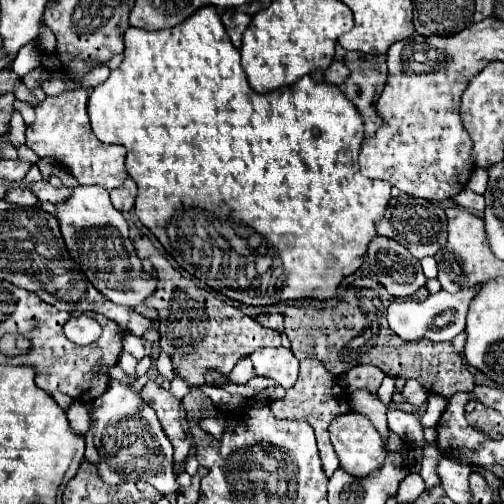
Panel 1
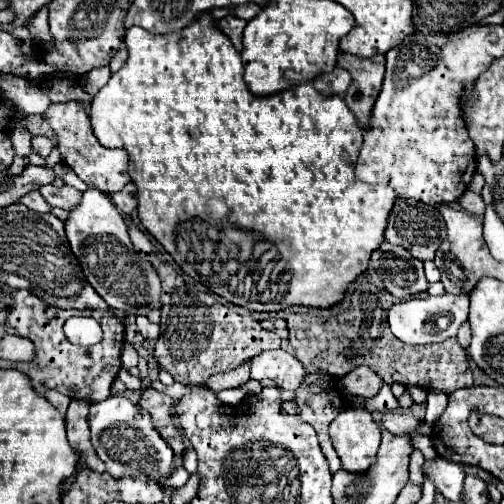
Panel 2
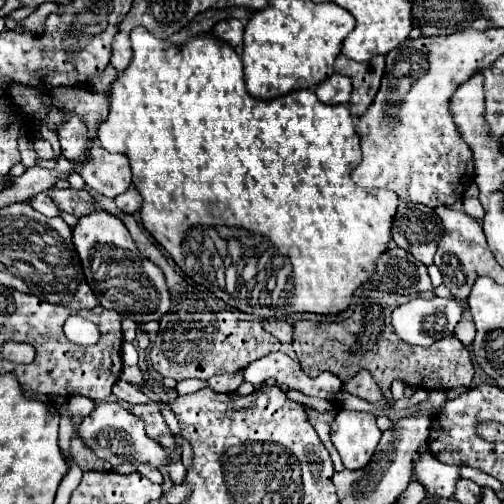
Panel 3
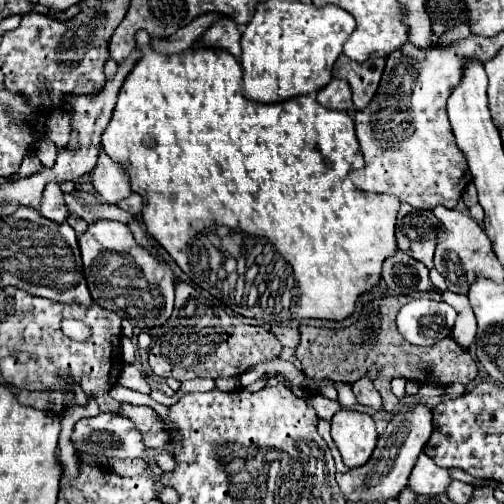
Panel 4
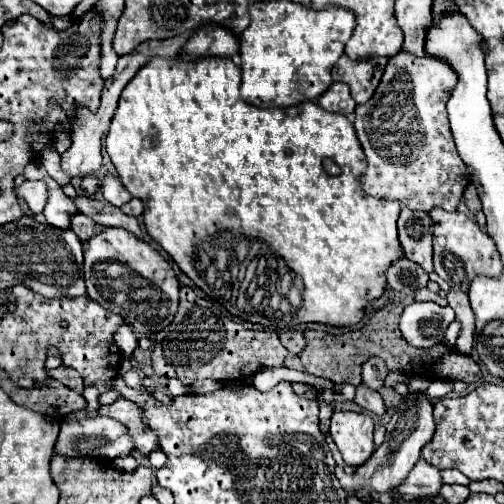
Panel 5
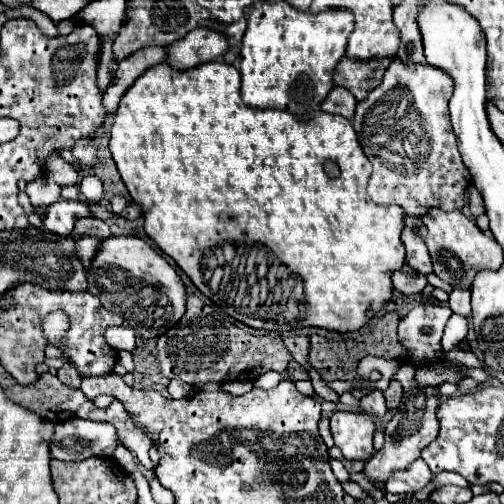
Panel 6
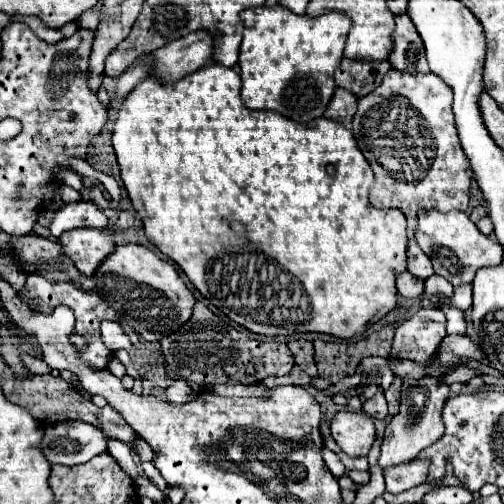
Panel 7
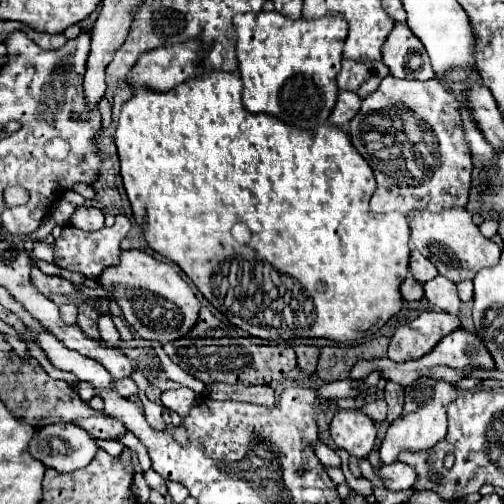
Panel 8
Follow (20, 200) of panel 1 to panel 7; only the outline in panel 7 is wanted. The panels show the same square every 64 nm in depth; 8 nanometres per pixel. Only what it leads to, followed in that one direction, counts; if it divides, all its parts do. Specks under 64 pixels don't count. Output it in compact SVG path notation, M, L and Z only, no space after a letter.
M80 200L80 202L68 202L62 204L56 212L54 218L48 226L50 234L60 238L64 232L74 230L74 228L82 228L82 226L90 226L90 228L102 228L108 226L106 216L98 210L96 204L88 202L88 200Z

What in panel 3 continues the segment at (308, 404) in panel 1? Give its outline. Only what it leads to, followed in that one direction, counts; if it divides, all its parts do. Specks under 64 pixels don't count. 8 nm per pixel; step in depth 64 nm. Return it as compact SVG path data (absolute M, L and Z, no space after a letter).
M306 406L306 414L308 414L310 424L314 426L314 430L318 432L322 444L324 444L326 450L330 452L330 458L332 458L334 470L340 472L340 470L344 470L344 466L342 466L342 460L340 460L340 456L338 456L334 444L330 442L330 424L332 424L332 420L336 418L336 412L338 412L338 406L334 406L332 410L324 410L324 412L318 412L318 410L312 410L312 408Z

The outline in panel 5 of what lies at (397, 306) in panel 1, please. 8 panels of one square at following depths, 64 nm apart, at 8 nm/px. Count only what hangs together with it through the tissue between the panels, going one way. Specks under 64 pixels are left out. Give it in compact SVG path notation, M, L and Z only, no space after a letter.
M412 302L402 312L400 332L408 344L418 348L430 348L432 344L438 344L444 340L446 328L452 322L454 322L454 310L450 306L438 306L436 302Z

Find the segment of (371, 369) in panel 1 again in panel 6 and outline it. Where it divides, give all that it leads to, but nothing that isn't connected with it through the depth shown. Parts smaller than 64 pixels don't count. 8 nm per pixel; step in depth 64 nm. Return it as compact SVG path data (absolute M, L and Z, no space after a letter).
M374 390L374 392L368 392L360 398L360 408L372 416L378 416L382 418L386 414L386 402L384 402L384 396L380 390Z

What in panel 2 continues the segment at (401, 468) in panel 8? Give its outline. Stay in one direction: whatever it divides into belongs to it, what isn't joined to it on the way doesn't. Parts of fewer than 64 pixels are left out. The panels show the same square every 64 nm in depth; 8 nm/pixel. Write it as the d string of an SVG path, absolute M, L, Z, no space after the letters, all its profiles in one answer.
M438 456L434 460L424 462L424 474L428 474L434 480L436 490L442 492L448 500L452 502L464 500L462 490L464 490L466 474L462 464L456 464L452 460L444 460L442 456Z

